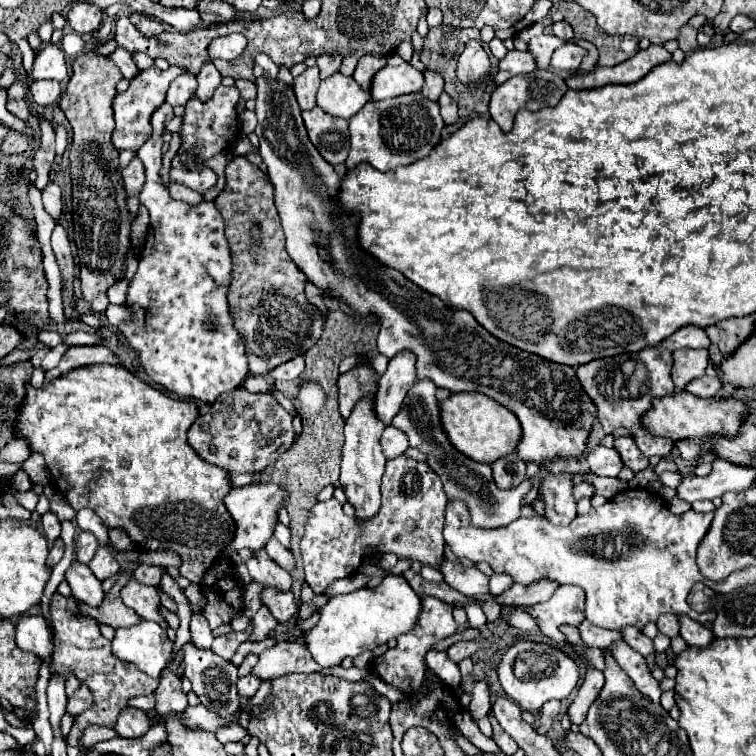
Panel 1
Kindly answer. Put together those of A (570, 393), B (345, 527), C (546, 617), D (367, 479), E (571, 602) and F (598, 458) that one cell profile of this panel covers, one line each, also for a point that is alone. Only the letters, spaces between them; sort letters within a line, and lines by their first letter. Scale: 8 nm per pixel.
A
B
C E
D
F

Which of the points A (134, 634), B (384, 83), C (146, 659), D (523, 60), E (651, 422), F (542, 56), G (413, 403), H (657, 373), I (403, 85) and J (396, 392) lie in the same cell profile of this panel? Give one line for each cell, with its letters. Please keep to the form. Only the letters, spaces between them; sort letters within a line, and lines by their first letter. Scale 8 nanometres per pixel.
A C
B I
D
E
F
G
H
J

